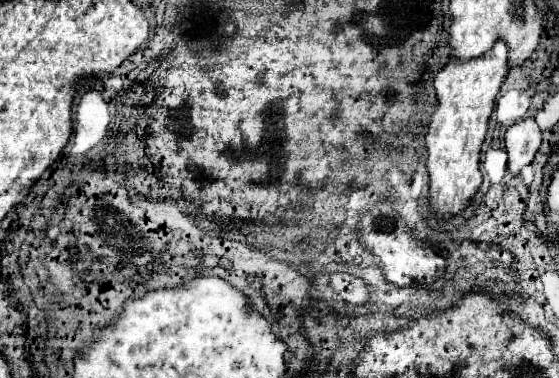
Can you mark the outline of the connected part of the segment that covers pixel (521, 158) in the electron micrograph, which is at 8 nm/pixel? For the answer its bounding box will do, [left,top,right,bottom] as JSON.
[505,118,541,174]

